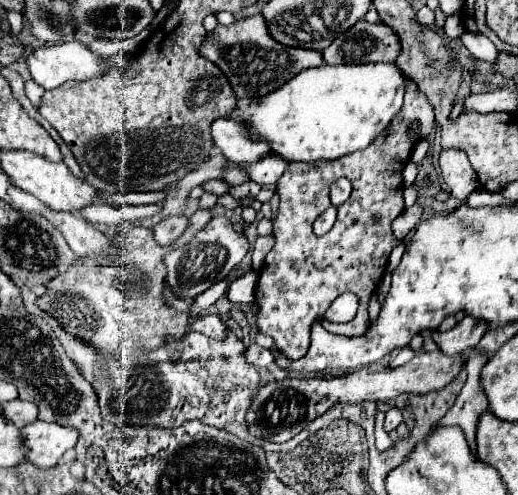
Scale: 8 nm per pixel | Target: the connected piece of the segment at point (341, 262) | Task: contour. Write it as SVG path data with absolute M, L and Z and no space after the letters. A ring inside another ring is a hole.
M412 82L406 92L404 108L366 150L348 154L340 160L330 160L328 164L292 162L276 182L280 194L280 210L274 218L276 244L264 260L256 286L256 326L262 334L272 336L278 350L292 360L298 360L308 352L312 324L324 316L326 308L342 292L354 292L360 298L356 318L348 324L332 324L322 318L322 326L332 334L360 336L370 324L368 300L386 272L392 248L398 246L390 224L404 210L402 170L412 148L408 126L418 122L420 138L426 138L434 128L434 112L426 96ZM342 176L352 182L352 194L338 206L338 218L332 230L324 236L316 236L312 224L326 208L330 208L330 186Z

